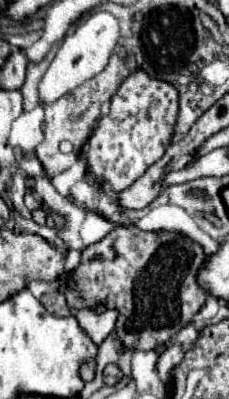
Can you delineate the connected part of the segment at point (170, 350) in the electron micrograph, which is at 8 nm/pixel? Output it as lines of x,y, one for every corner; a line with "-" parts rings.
172,339
172,341
166,345
166,349
160,353
160,359
158,359
158,371
160,371
162,381
168,381
168,379
170,379
172,367
178,365
178,363
182,361
182,357
184,357
182,345
180,345
176,339

